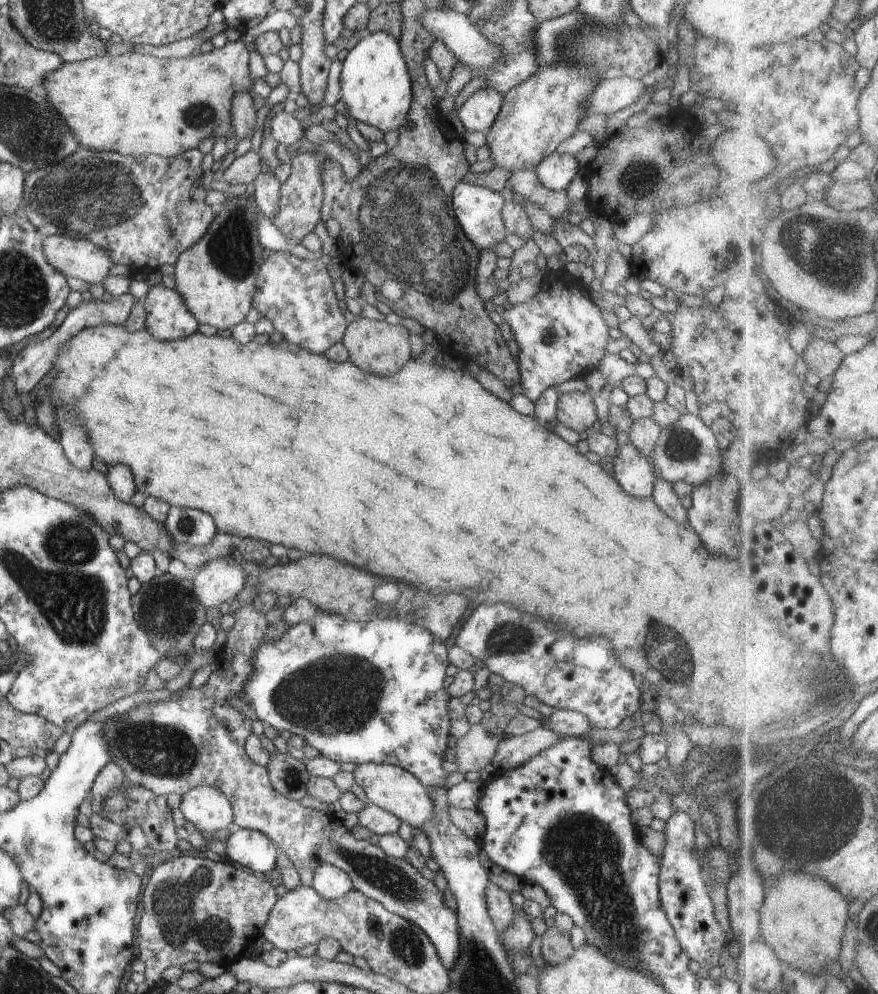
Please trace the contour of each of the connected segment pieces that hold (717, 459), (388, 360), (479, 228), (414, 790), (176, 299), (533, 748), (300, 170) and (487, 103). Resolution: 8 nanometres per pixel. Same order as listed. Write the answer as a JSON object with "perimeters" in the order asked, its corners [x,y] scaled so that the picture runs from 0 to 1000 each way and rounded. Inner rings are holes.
{"perimeters":[[[[788,415],[774,418],[768,427],[753,431],[741,467],[749,481],[764,486],[777,483],[789,490],[810,484],[815,478],[823,476],[821,455],[813,436],[795,418]]],[[[408,318],[395,327],[390,346],[394,349],[399,364],[412,370],[415,374],[426,374],[431,378],[446,378],[449,374],[456,374],[469,361],[466,338],[465,331],[457,326],[448,327],[438,322],[428,323]]],[[[527,182],[516,189],[515,206],[517,215],[521,217],[521,224],[528,235],[540,244],[540,247],[548,252],[562,252],[563,247],[575,241],[579,235],[575,231],[575,223],[573,222],[572,210],[575,206],[574,198],[571,193],[558,191],[554,188],[536,186]]],[[[420,767],[408,770],[402,776],[403,786],[417,798],[417,807],[438,813],[450,819],[456,825],[466,827],[472,833],[479,834],[482,829],[492,821],[493,809],[486,795],[470,779],[462,777],[451,770]]],[[[185,286],[172,288],[163,303],[167,314],[165,332],[178,342],[202,343],[226,333],[228,325],[224,320],[221,320],[221,317],[210,306],[207,299],[198,291],[190,291]]],[[[613,731],[596,739],[576,739],[567,747],[559,769],[569,775],[590,773],[617,754],[634,747],[640,741],[620,731]]],[[[355,144],[353,152],[342,152],[331,159],[331,174],[326,182],[320,184],[319,201],[315,214],[310,219],[310,225],[321,232],[321,235],[333,244],[342,244],[343,241],[358,231],[366,222],[366,209],[369,201],[368,169],[375,160],[374,155],[367,153],[364,146]]],[[[560,89],[540,93],[521,111],[531,133],[544,131],[550,135],[554,134],[563,125],[573,101],[574,96]]]]}

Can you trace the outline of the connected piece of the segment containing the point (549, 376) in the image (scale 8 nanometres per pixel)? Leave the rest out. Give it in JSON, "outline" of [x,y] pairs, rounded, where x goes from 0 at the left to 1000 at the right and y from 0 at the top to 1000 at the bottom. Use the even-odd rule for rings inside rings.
{"outline":[[[624,283],[608,300],[571,311],[572,324],[580,327],[591,348],[592,388],[599,400],[609,405],[617,395],[663,375],[680,372],[690,358],[695,331],[686,315],[663,286]]]}

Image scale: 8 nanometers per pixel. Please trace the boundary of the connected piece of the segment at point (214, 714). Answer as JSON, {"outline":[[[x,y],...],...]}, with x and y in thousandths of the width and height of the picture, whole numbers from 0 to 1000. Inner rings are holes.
{"outline":[[[288,607],[286,609],[278,610],[265,619],[268,622],[267,630],[264,630],[264,632],[259,636],[260,643],[255,647],[252,656],[248,658],[248,664],[246,664],[246,667],[243,671],[243,677],[238,680],[232,689],[222,694],[219,694],[215,691],[210,691],[208,693],[205,693],[203,696],[198,697],[194,704],[185,704],[181,706],[165,706],[161,709],[155,709],[146,716],[124,721],[124,723],[117,730],[117,743],[120,744],[120,749],[122,751],[122,758],[126,761],[125,768],[133,769],[134,771],[138,771],[140,773],[142,787],[146,790],[149,790],[150,792],[162,792],[163,794],[169,794],[180,801],[189,802],[196,797],[200,797],[200,799],[205,799],[205,801],[207,801],[214,794],[228,790],[239,790],[240,792],[249,793],[249,796],[253,796],[254,799],[257,800],[260,802],[260,805],[263,807],[265,813],[264,829],[267,833],[289,834],[304,839],[314,848],[315,853],[327,859],[328,863],[334,867],[335,873],[337,873],[337,875],[350,873],[356,876],[362,870],[369,868],[380,870],[387,875],[391,875],[392,877],[394,877],[394,879],[396,879],[403,893],[407,896],[410,896],[415,901],[418,901],[419,903],[432,907],[433,909],[435,909],[435,911],[440,912],[440,915],[443,915],[445,919],[457,922],[458,924],[466,926],[468,929],[472,929],[476,934],[479,934],[481,938],[483,938],[483,940],[487,942],[487,944],[491,946],[491,949],[494,951],[497,960],[499,960],[499,964],[502,966],[506,974],[508,974],[509,977],[513,977],[517,974],[517,971],[521,970],[522,963],[524,962],[525,942],[519,916],[513,913],[513,911],[508,910],[508,905],[506,905],[505,897],[491,885],[485,884],[481,880],[481,878],[478,878],[478,876],[476,876],[472,871],[467,870],[467,868],[465,868],[461,863],[452,864],[442,861],[432,851],[423,849],[418,845],[408,845],[402,842],[399,834],[396,834],[396,832],[394,832],[391,828],[387,827],[387,825],[385,825],[380,821],[371,819],[370,817],[361,816],[360,814],[354,814],[351,812],[347,813],[342,809],[342,807],[330,805],[329,803],[321,801],[321,799],[319,799],[318,797],[314,797],[314,794],[309,790],[309,785],[305,779],[306,775],[303,772],[289,768],[289,766],[287,766],[282,762],[282,760],[280,760],[278,748],[280,748],[282,740],[288,737],[287,725],[285,724],[285,722],[280,722],[280,719],[271,714],[271,712],[264,711],[264,708],[262,708],[264,704],[262,704],[262,702],[271,700],[271,702],[276,704],[274,699],[279,694],[281,685],[285,684],[286,675],[288,674],[290,656],[294,654],[295,649],[300,646],[300,642],[302,641],[305,632],[305,626],[303,625],[302,619],[290,613]]]}

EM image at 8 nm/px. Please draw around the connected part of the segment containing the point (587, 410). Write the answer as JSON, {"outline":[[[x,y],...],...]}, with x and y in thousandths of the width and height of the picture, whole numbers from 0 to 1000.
{"outline":[[[670,393],[640,395],[634,406],[634,423],[658,437],[679,425],[679,407]]]}

